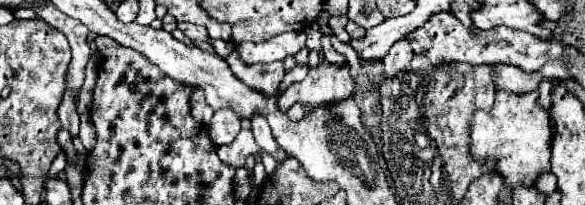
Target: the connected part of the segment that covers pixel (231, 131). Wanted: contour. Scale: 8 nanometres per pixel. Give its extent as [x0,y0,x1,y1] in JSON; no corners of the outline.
[207,109,241,145]

